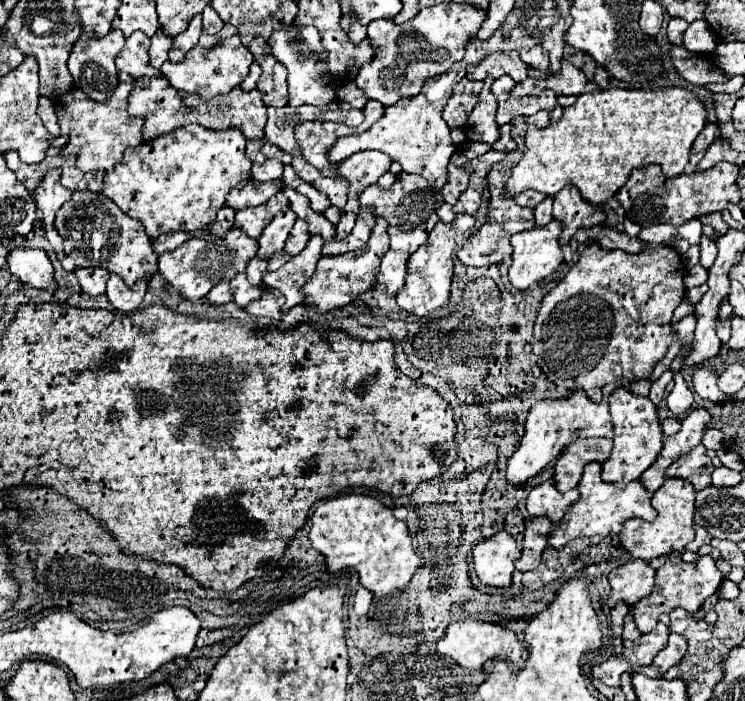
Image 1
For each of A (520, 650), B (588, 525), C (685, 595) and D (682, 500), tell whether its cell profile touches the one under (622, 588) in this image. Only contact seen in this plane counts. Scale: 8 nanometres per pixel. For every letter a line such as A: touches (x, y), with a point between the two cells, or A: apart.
A: apart
B: apart
C: touches (651, 592)
D: touches (640, 559)

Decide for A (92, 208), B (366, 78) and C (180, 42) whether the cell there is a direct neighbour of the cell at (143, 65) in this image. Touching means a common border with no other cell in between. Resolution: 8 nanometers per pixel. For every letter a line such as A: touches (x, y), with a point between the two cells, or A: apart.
A: apart
B: apart
C: apart

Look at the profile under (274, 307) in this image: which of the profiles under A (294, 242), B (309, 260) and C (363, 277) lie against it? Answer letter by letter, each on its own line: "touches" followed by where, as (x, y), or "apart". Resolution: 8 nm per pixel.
A: apart
B: touches (280, 292)
C: apart

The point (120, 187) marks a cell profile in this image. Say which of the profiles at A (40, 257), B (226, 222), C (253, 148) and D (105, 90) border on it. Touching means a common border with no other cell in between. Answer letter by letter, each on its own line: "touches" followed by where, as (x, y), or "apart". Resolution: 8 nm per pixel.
A: apart
B: touches (216, 215)
C: touches (245, 154)
D: apart

